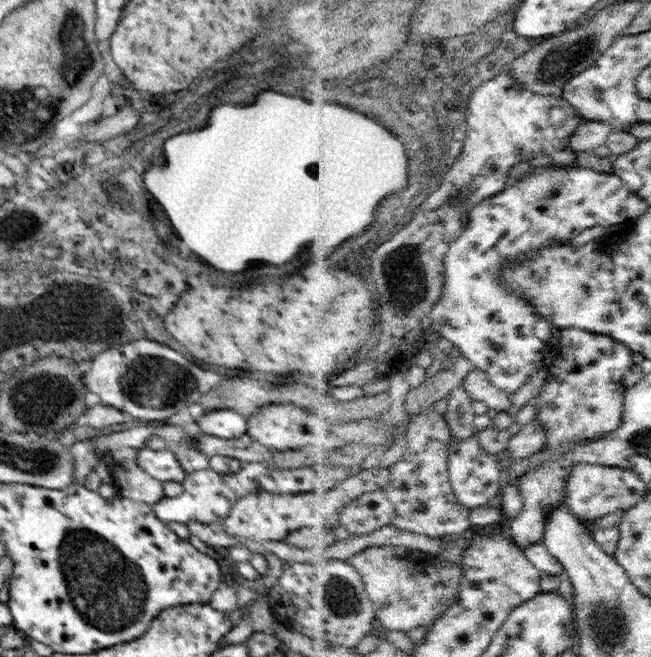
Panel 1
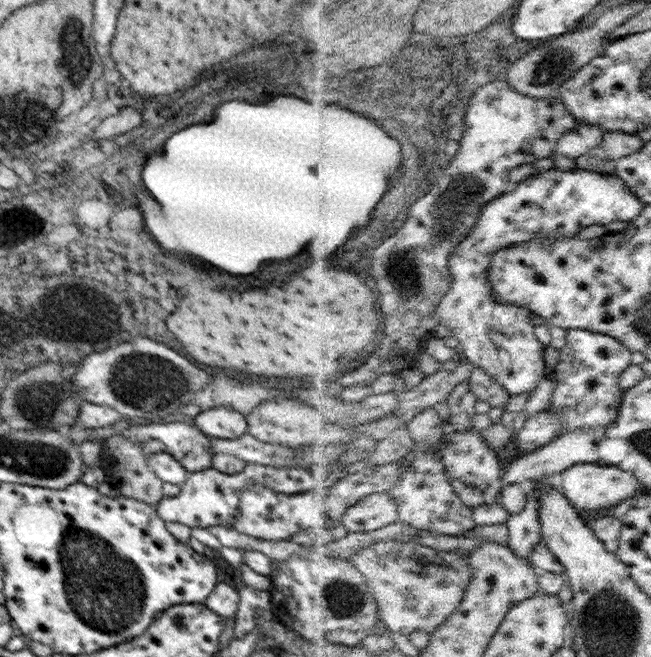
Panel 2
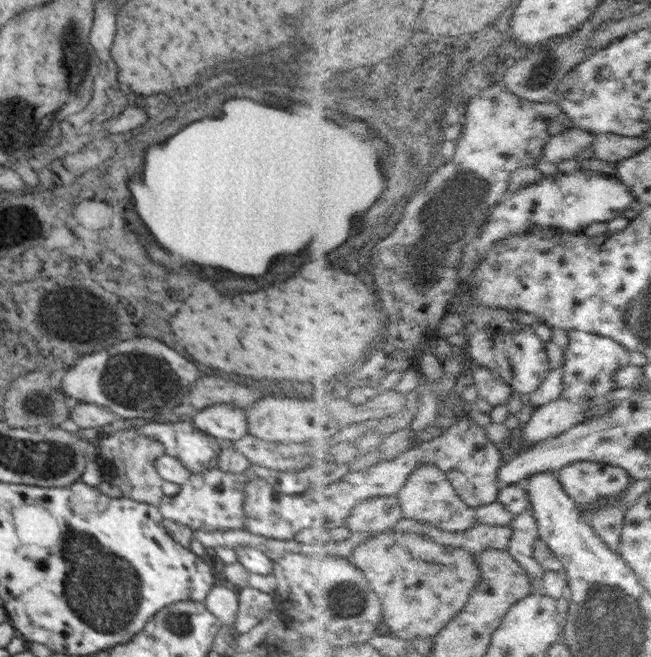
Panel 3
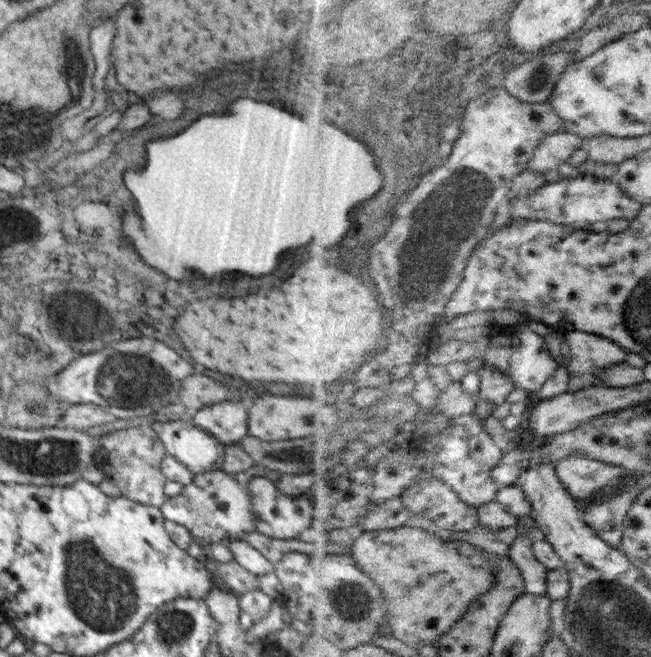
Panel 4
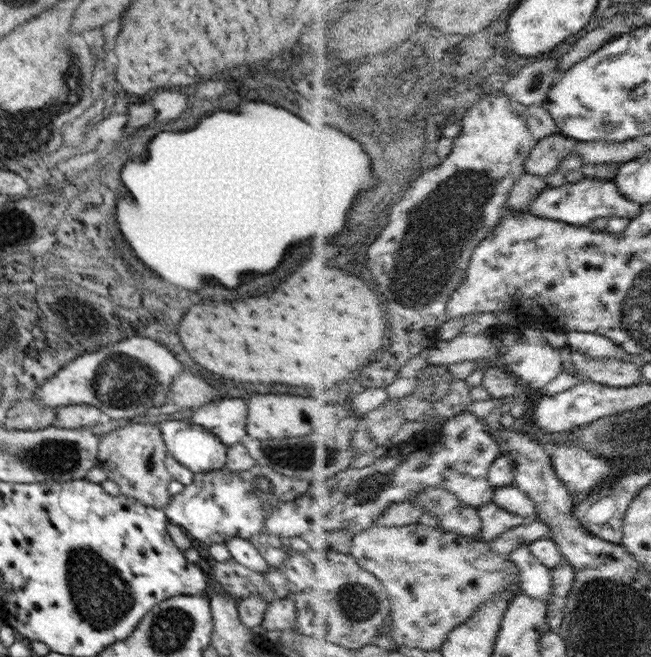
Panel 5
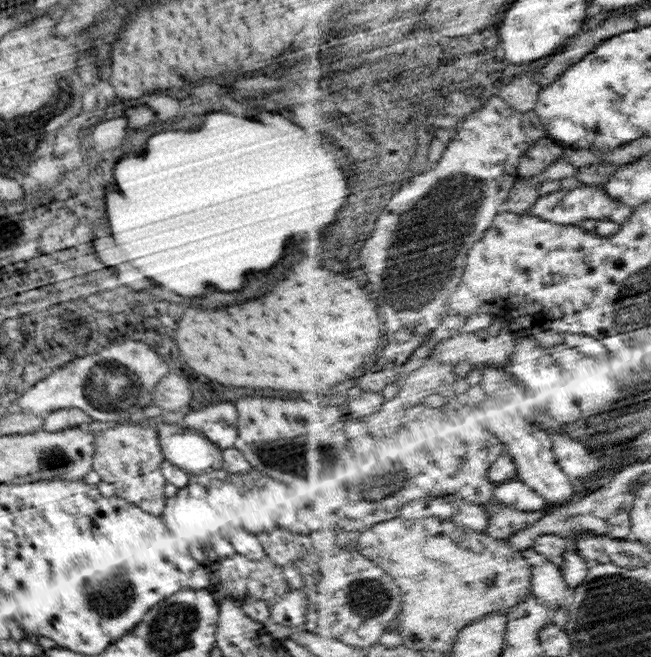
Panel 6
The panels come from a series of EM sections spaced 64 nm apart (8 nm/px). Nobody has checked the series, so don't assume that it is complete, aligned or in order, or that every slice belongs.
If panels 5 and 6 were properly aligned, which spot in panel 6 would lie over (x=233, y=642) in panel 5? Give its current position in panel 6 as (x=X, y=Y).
(x=240, y=639)

